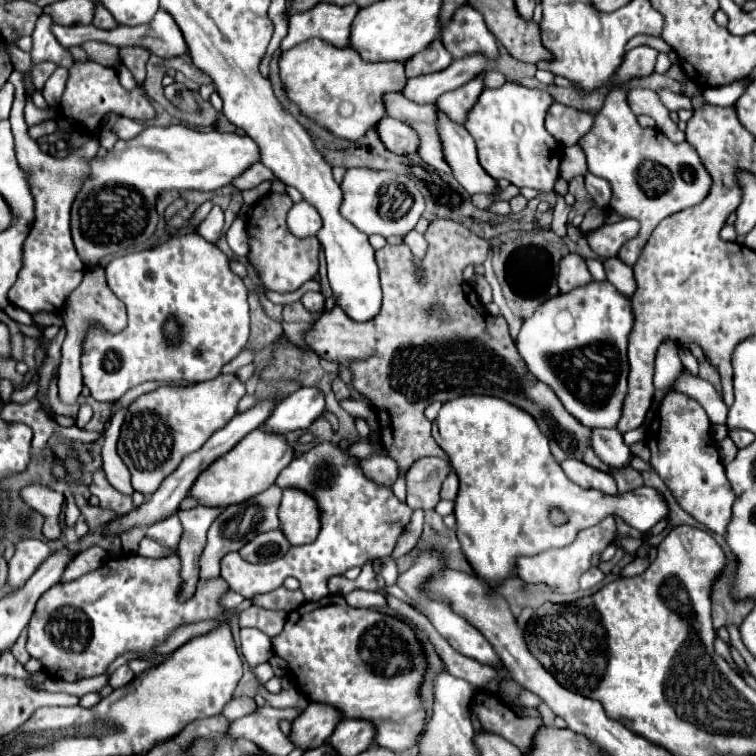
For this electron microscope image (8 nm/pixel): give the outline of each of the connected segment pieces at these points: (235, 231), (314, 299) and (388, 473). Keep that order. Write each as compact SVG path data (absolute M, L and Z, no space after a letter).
M237 217L226 231L226 241L237 256L246 256L249 252L246 227L245 222Z
M307 292L307 294L303 294L303 298L301 298L301 304L303 304L309 312L321 312L321 310L323 310L323 302L325 302L325 298L323 298L321 292Z
M373 456L369 460L361 460L361 468L363 468L365 476L373 478L379 484L387 484L387 486L391 486L399 474L397 462L387 456L383 456L383 458Z

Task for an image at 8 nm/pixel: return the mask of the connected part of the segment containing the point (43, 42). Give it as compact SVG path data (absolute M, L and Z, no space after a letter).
M41 14L33 32L33 50L31 58L35 64L41 62L55 62L57 66L71 68L73 66L73 56L67 52L51 34L51 18Z

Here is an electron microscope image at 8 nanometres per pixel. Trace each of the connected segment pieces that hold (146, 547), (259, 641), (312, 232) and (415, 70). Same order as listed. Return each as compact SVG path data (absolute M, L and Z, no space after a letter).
M143 538L137 552L147 558L161 558L161 556L165 556L165 552L171 552L171 550L169 548L161 548L161 544L157 544L157 542L149 540L149 538Z
M241 628L241 646L251 668L267 662L273 656L269 636L257 628Z
M301 200L299 204L293 204L293 208L287 214L287 228L297 238L317 236L321 226L323 222L319 220L319 212L305 200Z
M437 38L423 52L419 52L417 56L413 56L405 62L405 74L421 76L421 74L429 74L429 72L439 72L439 70L445 70L451 64L451 60L453 60L451 54L445 50L441 40Z

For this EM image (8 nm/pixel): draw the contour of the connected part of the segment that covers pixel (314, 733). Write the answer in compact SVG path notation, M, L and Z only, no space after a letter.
M309 704L293 722L291 722L291 734L289 740L301 748L301 750L311 750L321 744L331 736L333 728L341 716L329 708L329 704Z

